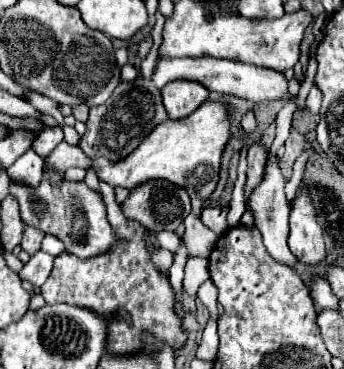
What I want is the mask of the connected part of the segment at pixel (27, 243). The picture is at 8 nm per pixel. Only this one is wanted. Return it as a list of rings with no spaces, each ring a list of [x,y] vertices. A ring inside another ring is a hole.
[[[27,227],[23,229],[23,239],[21,239],[21,247],[23,251],[27,251],[29,255],[37,253],[41,249],[41,241],[43,241],[45,233],[41,233],[39,229],[33,229],[33,227]]]

